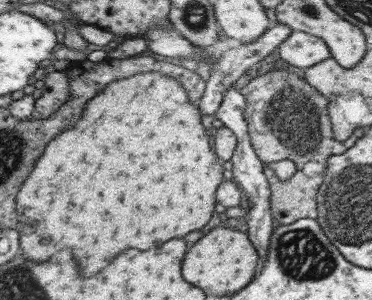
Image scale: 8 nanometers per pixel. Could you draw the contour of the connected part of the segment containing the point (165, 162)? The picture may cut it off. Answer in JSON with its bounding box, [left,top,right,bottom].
[17,72,227,278]

